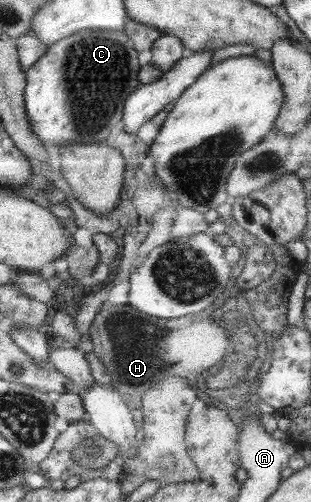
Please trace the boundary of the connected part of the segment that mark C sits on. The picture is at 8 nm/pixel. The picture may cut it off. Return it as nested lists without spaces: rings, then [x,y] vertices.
[[[83,30],[69,38],[51,45],[47,54],[42,56],[26,72],[26,108],[32,130],[43,143],[58,148],[67,143],[101,143],[105,144],[113,128],[124,120],[128,99],[141,85],[139,74],[139,51],[129,35],[123,32],[105,32],[105,30]]]

